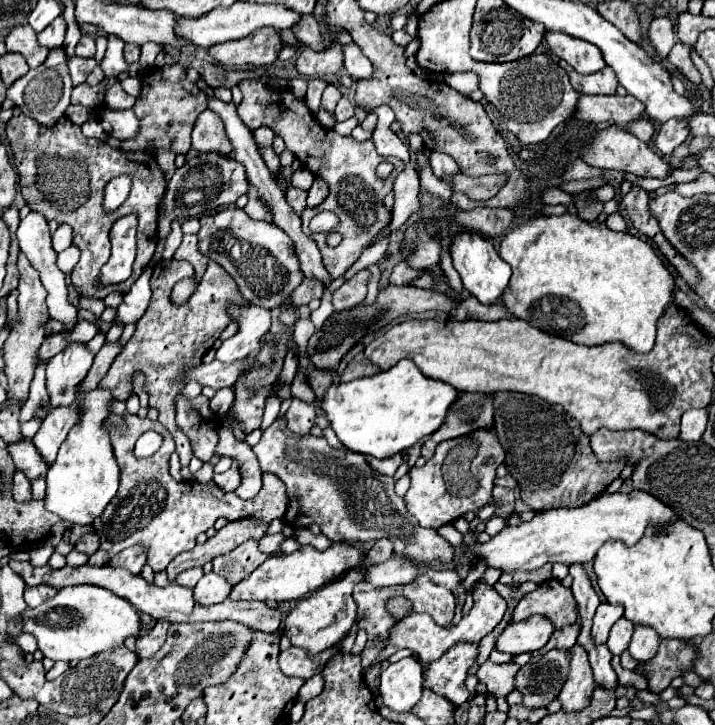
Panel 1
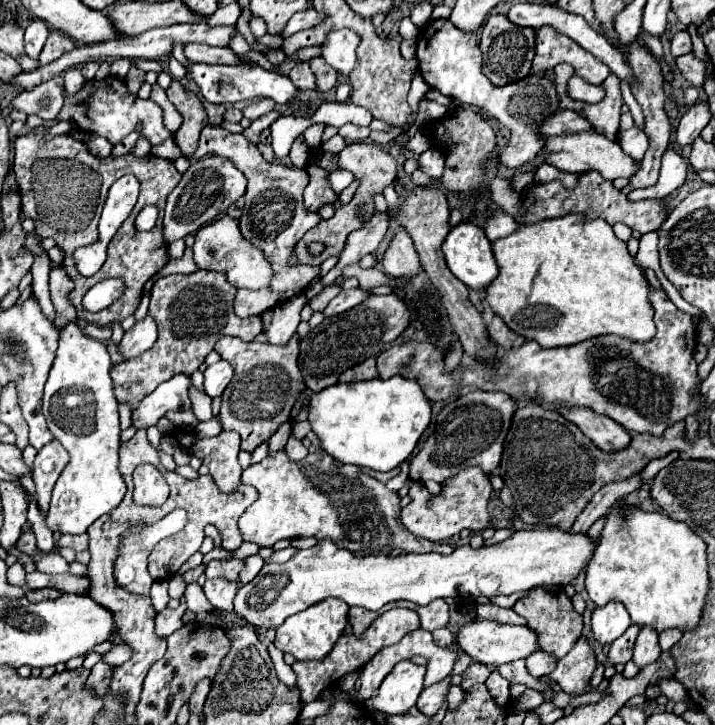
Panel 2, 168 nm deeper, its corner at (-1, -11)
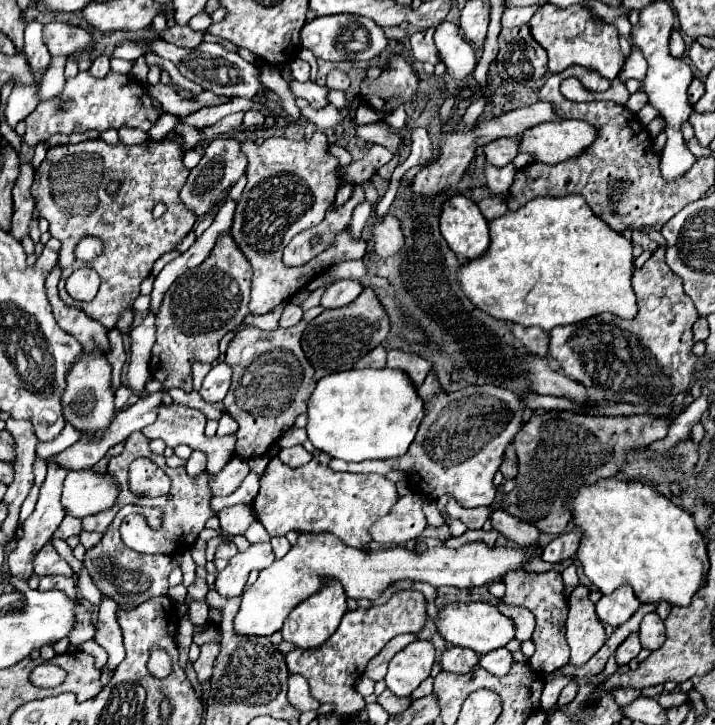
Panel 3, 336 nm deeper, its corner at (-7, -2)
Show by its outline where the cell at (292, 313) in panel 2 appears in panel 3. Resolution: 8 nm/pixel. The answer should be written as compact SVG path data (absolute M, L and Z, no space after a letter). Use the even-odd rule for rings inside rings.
M283 302L283 304L275 306L273 310L269 310L267 314L261 314L261 316L247 314L245 324L249 324L249 326L257 326L257 328L263 328L263 330L275 330L275 328L279 328L279 318L281 318L285 306L287 306L287 304Z

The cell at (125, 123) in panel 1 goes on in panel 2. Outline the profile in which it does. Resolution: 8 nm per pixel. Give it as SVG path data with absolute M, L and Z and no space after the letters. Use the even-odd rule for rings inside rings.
M105 77L105 79L93 79L85 83L77 93L69 95L63 89L65 103L57 115L57 121L73 121L81 131L95 133L99 137L105 137L111 145L119 143L125 135L135 131L135 125L141 125L141 137L151 141L151 145L159 145L167 137L173 137L165 127L163 127L163 115L159 113L159 105L155 105L151 99L143 101L137 95L131 95L127 91L127 85L123 79L117 77Z

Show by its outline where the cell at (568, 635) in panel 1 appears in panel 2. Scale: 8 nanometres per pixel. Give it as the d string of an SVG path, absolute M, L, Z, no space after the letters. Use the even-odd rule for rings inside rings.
M537 651L537 653L529 655L529 659L525 659L525 665L527 665L529 675L533 675L533 677L543 677L543 675L549 675L549 673L553 671L555 661L553 661L547 653L543 655L541 651Z

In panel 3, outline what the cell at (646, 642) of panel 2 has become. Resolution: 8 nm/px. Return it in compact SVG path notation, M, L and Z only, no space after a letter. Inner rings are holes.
M651 612L643 618L641 628L639 628L639 636L641 636L641 646L647 650L657 650L659 646L663 646L665 642L665 626L663 620L659 618L657 612Z

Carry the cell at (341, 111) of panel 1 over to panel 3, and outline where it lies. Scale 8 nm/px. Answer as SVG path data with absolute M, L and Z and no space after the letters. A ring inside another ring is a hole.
M383 120L373 122L373 124L361 124L361 126L355 126L355 132L357 132L357 136L359 136L363 142L383 144L383 146L387 146L393 154L399 152L401 136L393 134L393 132L389 130L389 126L383 124Z

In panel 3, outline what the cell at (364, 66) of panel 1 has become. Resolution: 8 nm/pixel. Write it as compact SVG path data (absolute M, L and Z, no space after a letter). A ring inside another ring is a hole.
M333 14L333 16L319 16L307 22L301 30L301 46L311 50L315 58L339 62L339 60L369 60L377 56L387 46L387 38L383 30L365 16L353 14Z

